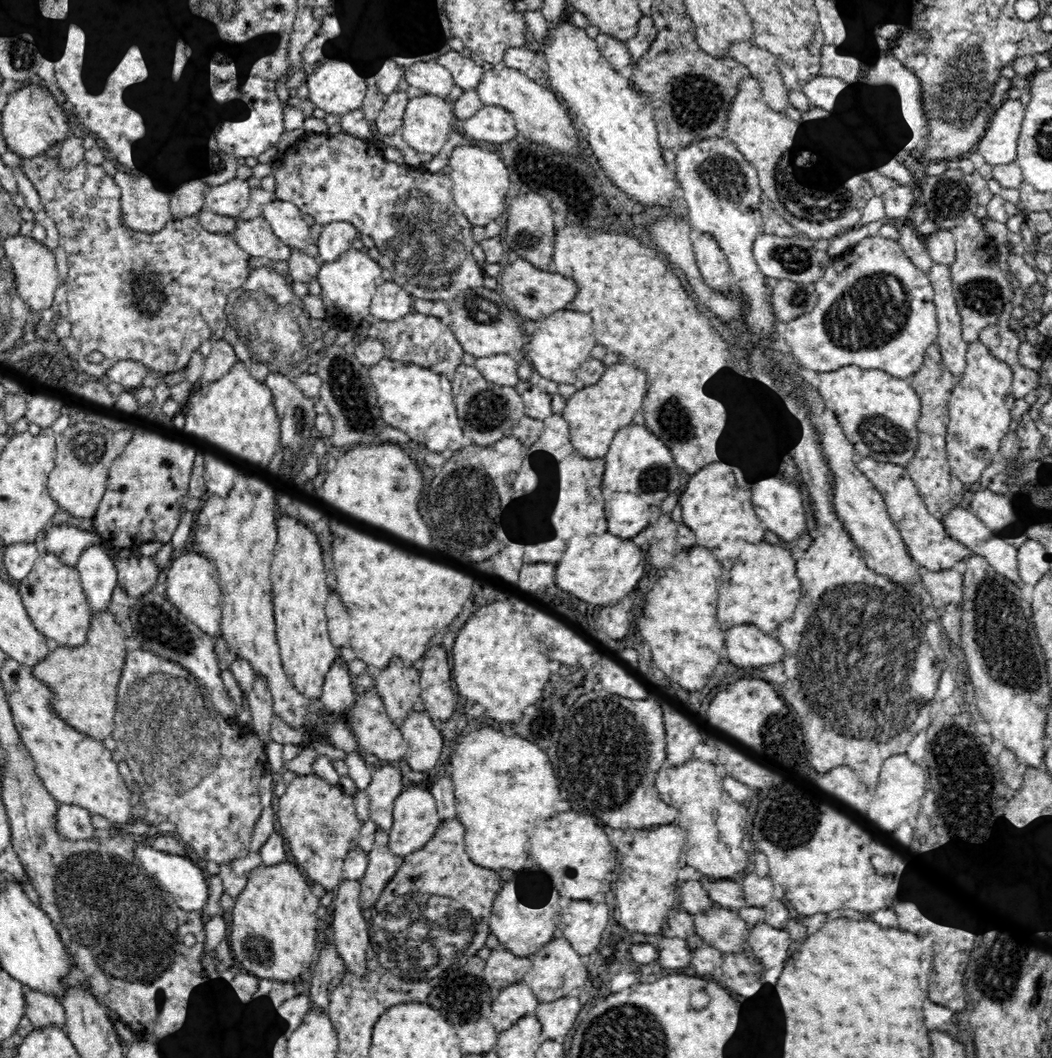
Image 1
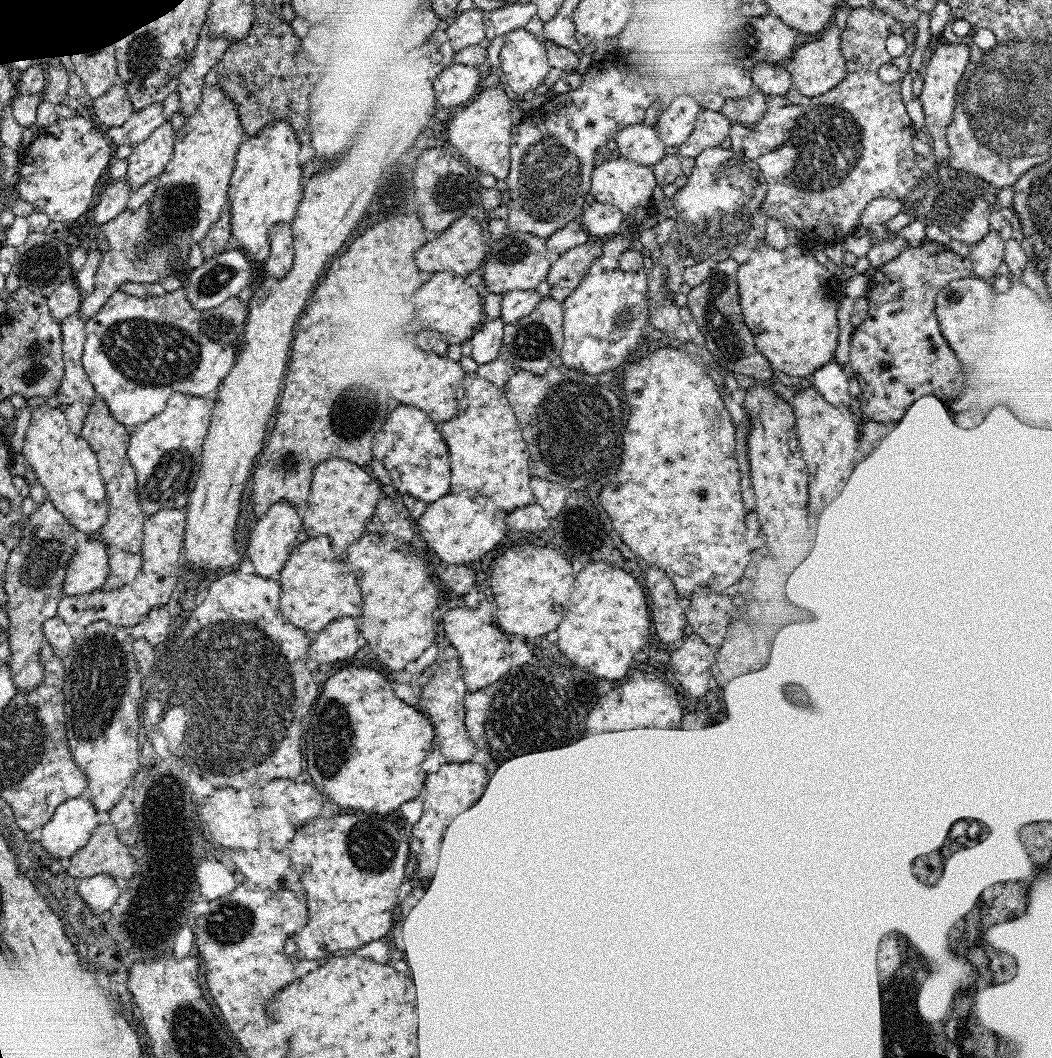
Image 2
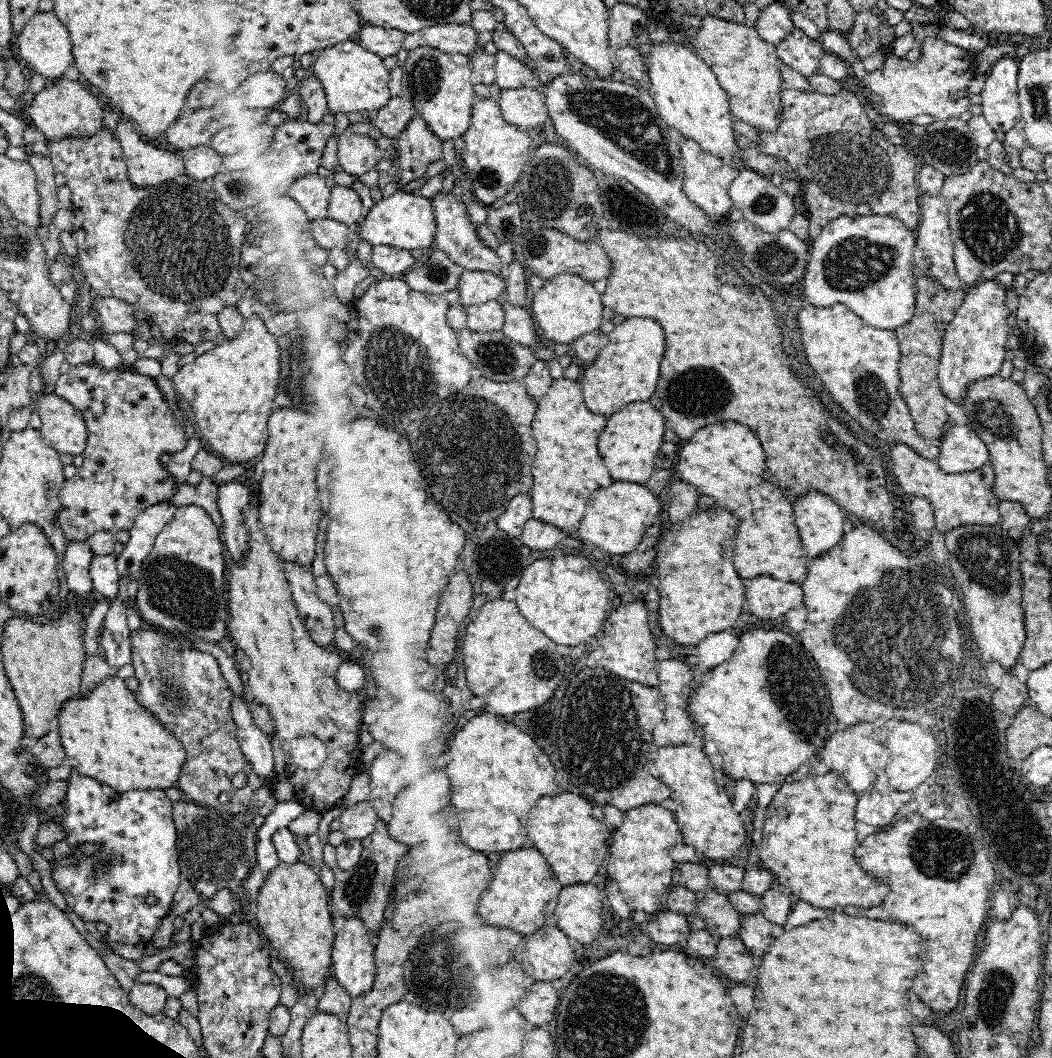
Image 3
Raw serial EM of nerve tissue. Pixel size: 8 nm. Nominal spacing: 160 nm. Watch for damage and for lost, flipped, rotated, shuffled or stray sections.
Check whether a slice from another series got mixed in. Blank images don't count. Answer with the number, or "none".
none

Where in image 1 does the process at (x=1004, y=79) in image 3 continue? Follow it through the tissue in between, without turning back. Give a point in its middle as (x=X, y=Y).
(x=997, y=147)

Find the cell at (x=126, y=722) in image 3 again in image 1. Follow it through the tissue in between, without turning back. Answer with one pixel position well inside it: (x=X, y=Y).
(x=78, y=771)

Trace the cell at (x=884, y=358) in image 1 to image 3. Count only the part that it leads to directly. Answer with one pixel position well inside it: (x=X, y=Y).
(x=867, y=262)

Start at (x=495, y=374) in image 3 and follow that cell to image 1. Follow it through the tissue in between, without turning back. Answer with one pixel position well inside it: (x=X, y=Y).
(x=487, y=410)

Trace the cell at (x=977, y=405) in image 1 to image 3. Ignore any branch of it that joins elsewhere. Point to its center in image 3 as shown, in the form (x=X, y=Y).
(x=975, y=343)

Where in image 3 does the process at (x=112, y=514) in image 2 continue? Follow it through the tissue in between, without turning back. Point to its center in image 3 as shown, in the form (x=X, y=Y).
(x=920, y=341)

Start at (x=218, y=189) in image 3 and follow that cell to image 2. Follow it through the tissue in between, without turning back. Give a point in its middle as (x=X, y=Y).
(x=749, y=110)

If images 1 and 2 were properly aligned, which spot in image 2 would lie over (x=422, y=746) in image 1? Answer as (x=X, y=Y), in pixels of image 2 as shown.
(x=696, y=671)

